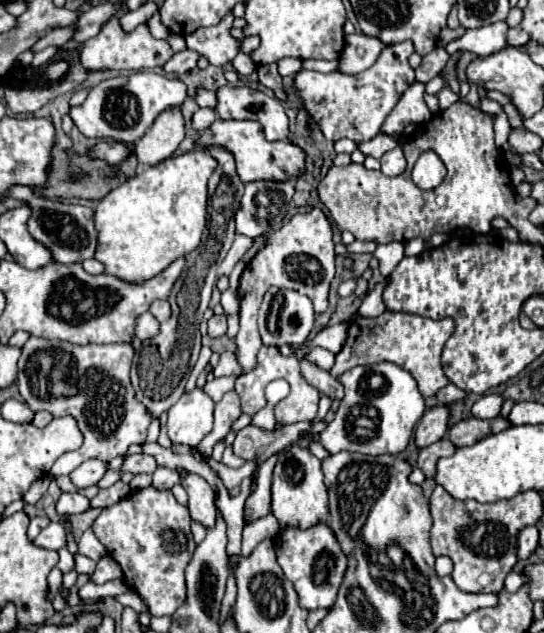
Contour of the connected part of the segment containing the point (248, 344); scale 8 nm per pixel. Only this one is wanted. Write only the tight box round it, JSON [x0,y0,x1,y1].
[236,209,334,371]

